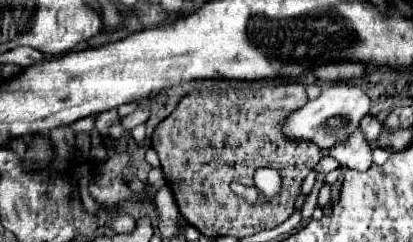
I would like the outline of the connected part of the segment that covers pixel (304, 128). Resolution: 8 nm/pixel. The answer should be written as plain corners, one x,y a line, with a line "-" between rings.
338,84
322,90
316,100
310,100
300,110
292,112
284,124
284,134
292,140
310,140
320,148
332,148
336,142
344,142
358,126
360,120
370,114
370,98
360,86

